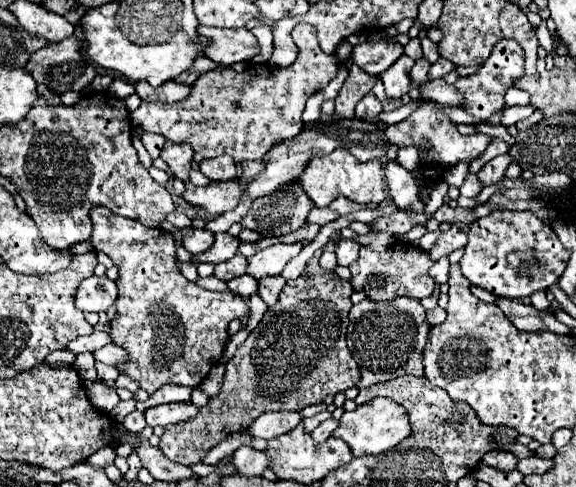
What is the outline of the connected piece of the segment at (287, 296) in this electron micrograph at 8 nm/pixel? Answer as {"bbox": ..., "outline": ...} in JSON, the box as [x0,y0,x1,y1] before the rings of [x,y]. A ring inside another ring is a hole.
{"bbox":[159,257,361,466],"outline":[[[317,257],[309,259],[305,267],[305,275],[299,277],[297,281],[287,281],[287,285],[283,287],[279,295],[279,303],[273,307],[275,313],[265,313],[259,327],[253,329],[253,333],[237,347],[233,359],[225,367],[221,393],[209,399],[209,403],[201,407],[193,419],[165,427],[165,433],[159,441],[159,449],[165,453],[165,457],[186,466],[199,463],[207,455],[207,451],[201,451],[201,449],[215,447],[229,433],[247,429],[261,413],[299,411],[307,405],[321,403],[321,399],[325,399],[327,395],[335,395],[339,391],[345,391],[357,385],[357,381],[361,379],[359,365],[355,363],[345,343],[345,333],[347,333],[345,329],[349,325],[347,313],[349,313],[349,307],[353,305],[351,293],[353,293],[353,287],[349,281],[341,279],[333,271],[321,269],[317,263]],[[301,305],[307,305],[307,313],[293,313]]]}

